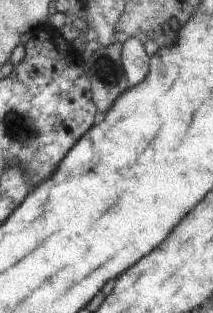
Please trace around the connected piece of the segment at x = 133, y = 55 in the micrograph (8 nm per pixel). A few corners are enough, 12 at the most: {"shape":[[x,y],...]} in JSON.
{"shape":[[133,38],[122,52],[130,87],[149,77],[153,58]]}

